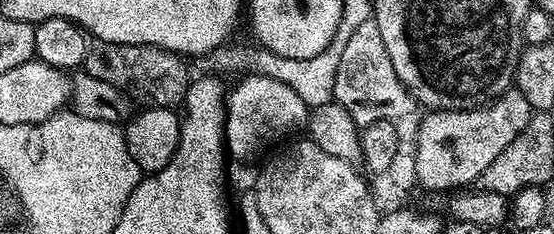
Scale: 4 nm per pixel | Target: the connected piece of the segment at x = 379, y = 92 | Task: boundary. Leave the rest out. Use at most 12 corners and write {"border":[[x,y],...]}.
{"border":[[379,25],[347,40],[333,97],[358,128],[415,108]]}

